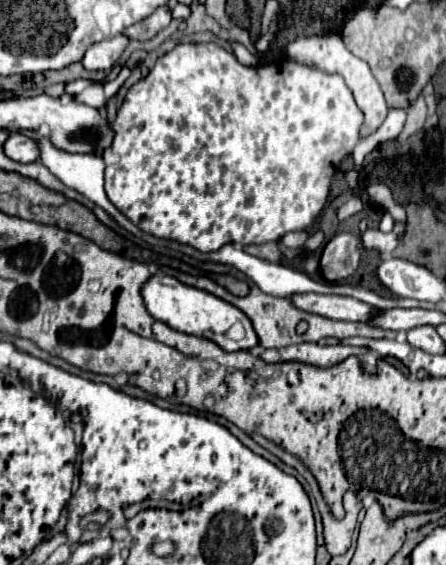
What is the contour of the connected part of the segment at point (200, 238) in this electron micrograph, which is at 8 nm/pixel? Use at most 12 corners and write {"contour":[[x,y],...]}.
{"contour":[[180,43],[108,199],[202,253],[308,229],[364,115],[340,75]]}

